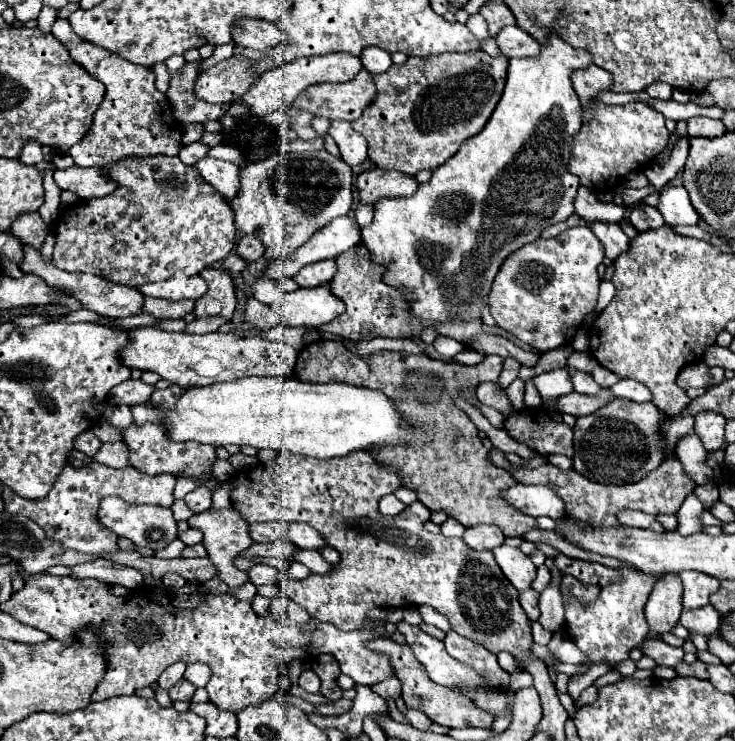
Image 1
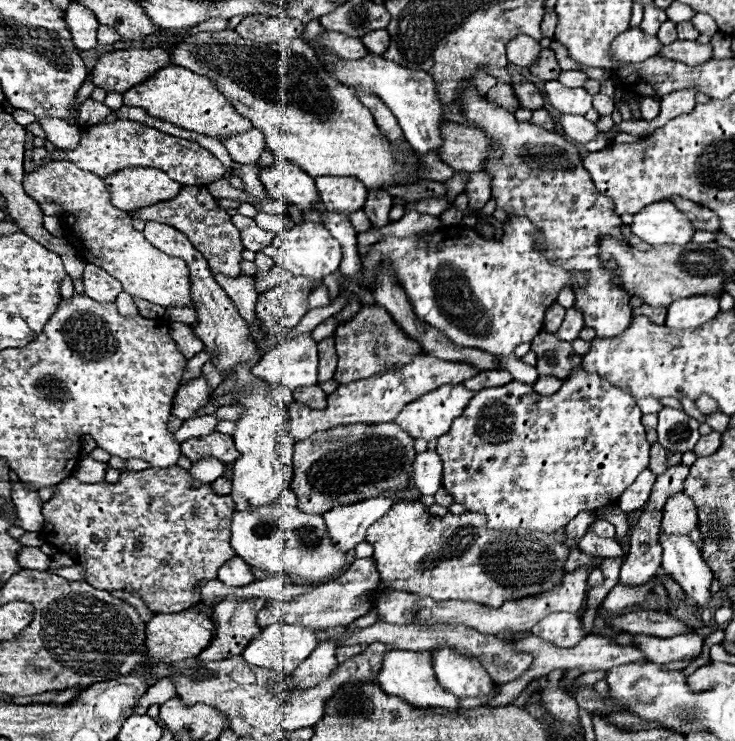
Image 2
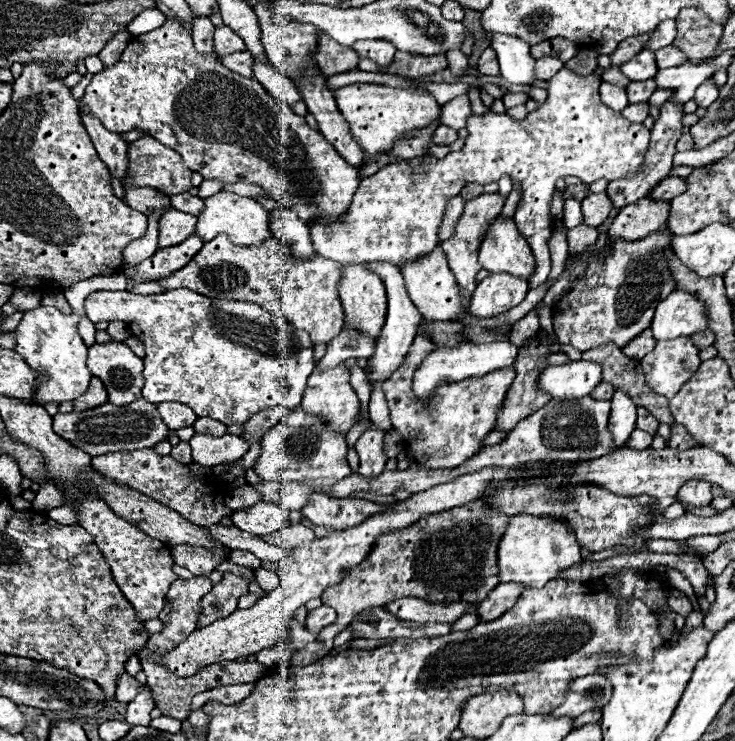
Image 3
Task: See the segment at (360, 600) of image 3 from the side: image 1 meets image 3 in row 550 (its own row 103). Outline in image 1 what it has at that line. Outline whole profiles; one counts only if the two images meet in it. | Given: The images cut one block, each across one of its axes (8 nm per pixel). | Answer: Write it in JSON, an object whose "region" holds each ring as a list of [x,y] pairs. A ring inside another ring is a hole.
{"region":[[[466,52],[466,54],[438,54],[438,56],[428,56],[428,58],[408,58],[404,64],[392,64],[386,72],[382,74],[376,74],[372,76],[372,82],[376,84],[376,96],[374,100],[366,106],[364,114],[356,120],[356,122],[350,122],[350,126],[362,134],[366,140],[368,140],[368,158],[382,170],[396,170],[396,172],[402,172],[402,174],[408,174],[408,176],[416,176],[420,170],[436,170],[440,164],[444,164],[448,158],[452,158],[460,144],[470,138],[470,136],[476,136],[484,124],[488,122],[488,118],[492,116],[500,96],[502,96],[502,90],[504,90],[504,84],[506,84],[506,68],[508,68],[508,60],[502,56],[502,58],[492,58],[488,56],[486,52]]]}

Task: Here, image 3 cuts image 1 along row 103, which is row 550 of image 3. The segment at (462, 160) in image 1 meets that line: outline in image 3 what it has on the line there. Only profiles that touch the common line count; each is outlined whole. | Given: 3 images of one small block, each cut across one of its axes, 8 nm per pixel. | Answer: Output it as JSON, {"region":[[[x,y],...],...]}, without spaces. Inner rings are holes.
{"region":[[[518,514],[510,518],[508,530],[500,540],[498,550],[498,568],[500,568],[500,582],[520,582],[528,588],[542,588],[548,580],[552,580],[560,570],[566,570],[578,564],[580,558],[580,544],[576,542],[574,532],[556,518],[532,516],[532,514]]]}

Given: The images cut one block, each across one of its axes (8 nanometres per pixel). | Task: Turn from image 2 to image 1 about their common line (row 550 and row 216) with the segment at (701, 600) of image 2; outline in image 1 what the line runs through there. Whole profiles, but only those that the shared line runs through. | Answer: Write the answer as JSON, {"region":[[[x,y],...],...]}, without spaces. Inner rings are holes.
{"region":[[[684,186],[666,188],[660,196],[658,210],[664,216],[664,222],[668,226],[676,226],[676,224],[694,226],[700,220],[700,214],[690,204],[690,198],[688,198],[688,192],[686,192]]]}

